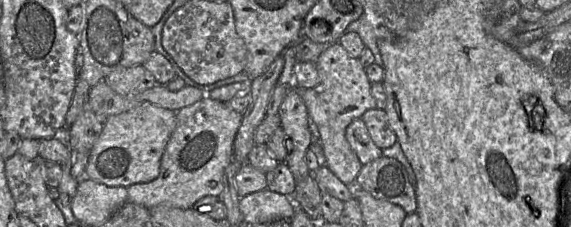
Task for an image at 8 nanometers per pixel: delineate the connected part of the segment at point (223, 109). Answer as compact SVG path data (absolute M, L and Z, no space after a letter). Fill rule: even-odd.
M205 95L196 103L176 112L176 126L161 157L159 176L151 182L127 187L128 202L147 209L158 205L191 209L205 196L217 196L223 192L222 177L226 167L233 159L233 143L242 123L243 115L230 108L225 102Z

